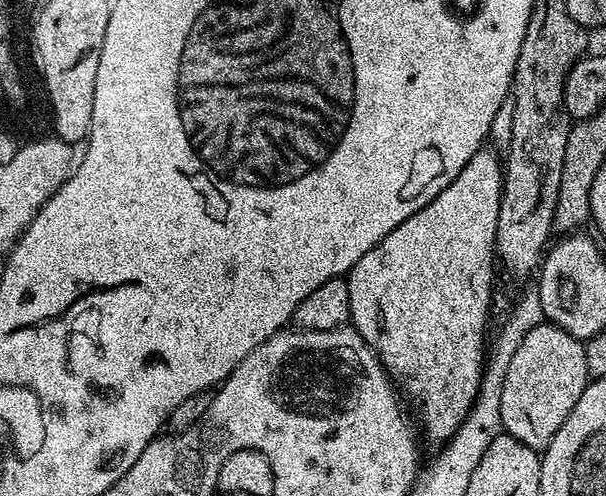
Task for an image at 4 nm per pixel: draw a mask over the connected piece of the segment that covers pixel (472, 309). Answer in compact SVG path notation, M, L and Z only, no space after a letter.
M484 148L484 149L481 149L481 150L479 150L479 151L478 151L478 152L476 152L476 154L475 154L475 155L474 155L474 156L473 156L473 160L469 160L469 164L465 164L465 168L461 168L461 172L460 172L460 173L459 173L459 175L458 175L458 176L457 176L457 180L453 180L453 184L449 184L449 188L445 188L445 189L444 189L444 190L443 190L443 191L442 191L442 192L441 192L441 193L440 193L440 194L439 194L439 195L437 195L437 197L435 197L435 199L433 199L433 201L431 201L431 202L430 202L430 203L429 203L429 204L425 204L425 208L421 208L421 209L420 209L420 210L418 210L418 212L416 212L416 213L415 213L415 214L414 214L414 215L413 215L413 216L409 216L409 220L405 220L405 221L404 221L404 222L402 222L402 223L401 223L401 224L397 224L397 228L393 228L393 232L389 232L389 236L385 236L385 240L381 240L381 241L380 241L380 242L378 242L378 244L377 244L377 245L375 245L375 246L374 246L374 247L373 247L373 248L369 248L369 252L365 252L365 256L361 256L361 260L357 260L357 264L353 264L353 268L352 268L352 269L351 269L351 270L348 270L348 271L347 271L347 273L346 273L346 275L345 275L345 277L346 277L346 280L347 280L347 287L348 287L348 288L349 288L349 312L350 312L350 313L351 313L351 320L350 320L350 325L352 325L352 326L354 326L354 327L355 327L355 330L356 330L356 332L357 332L357 333L359 333L359 335L360 335L360 336L362 336L362 337L363 337L363 339L364 339L364 340L365 340L365 344L366 344L366 345L367 345L367 347L369 347L369 348L370 348L370 350L371 350L371 351L372 351L372 352L374 352L374 354L375 354L375 355L377 355L377 357L379 357L379 362L380 362L380 364L381 364L381 365L382 365L382 366L383 366L383 369L384 369L384 370L386 370L386 371L387 371L387 376L388 376L388 378L390 378L390 379L391 379L391 381L392 381L392 383L394 383L394 385L395 385L395 386L396 386L396 387L397 387L397 390L398 390L398 393L399 393L399 394L400 394L400 395L402 395L402 397L403 397L403 398L404 398L404 399L406 399L406 401L407 401L407 398L408 398L408 400L409 400L409 401L411 401L411 402L412 402L412 404L413 404L413 405L415 405L415 406L416 406L416 408L417 408L417 409L419 409L419 418L418 418L418 417L417 417L417 422L418 422L418 425L419 425L419 426L420 426L420 427L421 427L421 430L422 430L422 433L423 433L423 434L424 434L424 435L425 435L425 438L426 438L426 434L425 434L425 433L427 433L427 438L428 438L428 440L429 440L429 441L431 441L431 442L439 442L439 443L438 443L438 444L443 444L443 443L446 443L446 441L447 441L447 439L448 439L448 438L451 438L451 437L452 437L452 436L453 436L453 435L454 435L454 434L455 434L455 433L456 433L456 432L457 432L457 428L458 428L458 427L459 427L459 425L461 425L461 424L462 424L462 423L463 423L463 421L464 421L464 420L465 420L465 416L466 416L466 415L467 415L467 413L468 413L468 412L470 412L470 410L471 410L471 405L473 405L473 404L474 404L474 403L475 403L475 397L476 397L476 396L477 396L477 394L478 394L478 392L479 392L479 385L480 385L480 384L481 384L481 380L482 380L482 379L483 379L483 368L484 368L484 365L485 365L485 346L484 346L484 350L483 350L483 341L485 341L485 340L486 340L486 338L487 338L487 317L489 317L489 316L490 316L490 314L491 314L491 285L493 285L493 284L494 284L494 282L495 282L495 270L496 270L496 271L497 271L497 259L496 259L496 257L495 257L495 233L496 233L496 232L497 232L497 212L498 212L498 211L499 211L499 201L500 201L500 200L501 200L501 196L502 196L502 195L503 195L503 172L504 172L504 169L505 169L505 166L504 166L504 163L503 163L503 162L502 162L502 161L501 161L501 158L500 158L500 155L499 155L499 158L498 158L498 156L497 156L497 155L495 155L495 154L494 154L494 152L495 152L495 153L496 153L496 151L495 151L495 150L494 150L494 149L491 149L491 150L492 150L492 151L491 151L491 150L490 150L490 149L491 149L491 148Z

